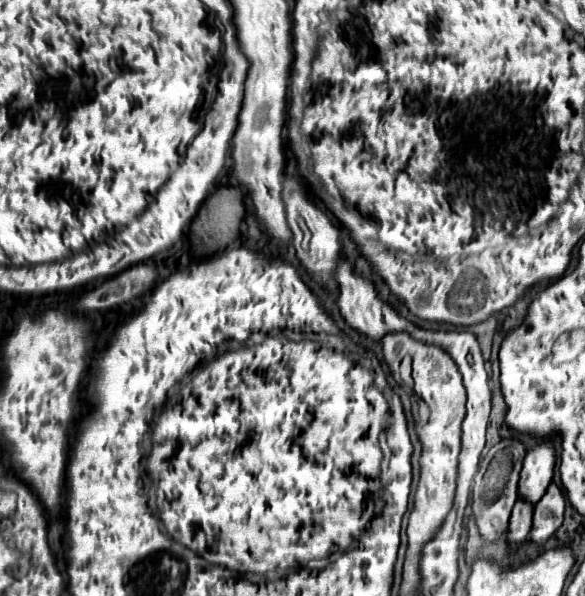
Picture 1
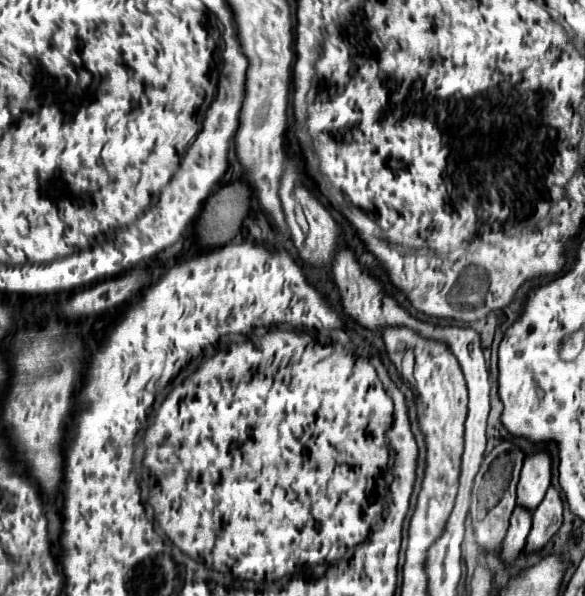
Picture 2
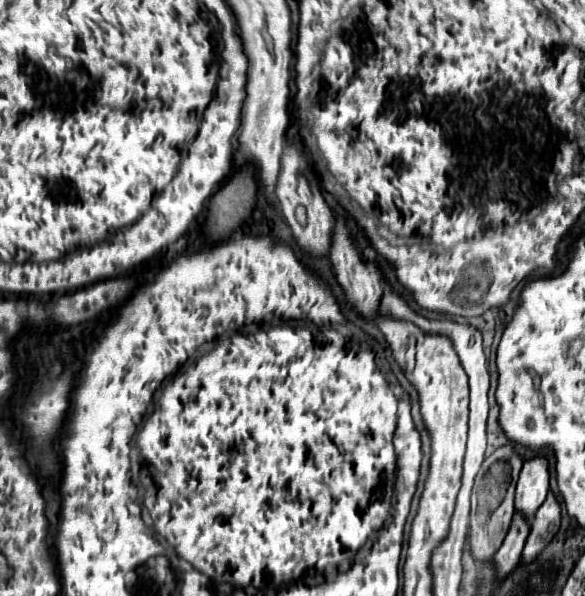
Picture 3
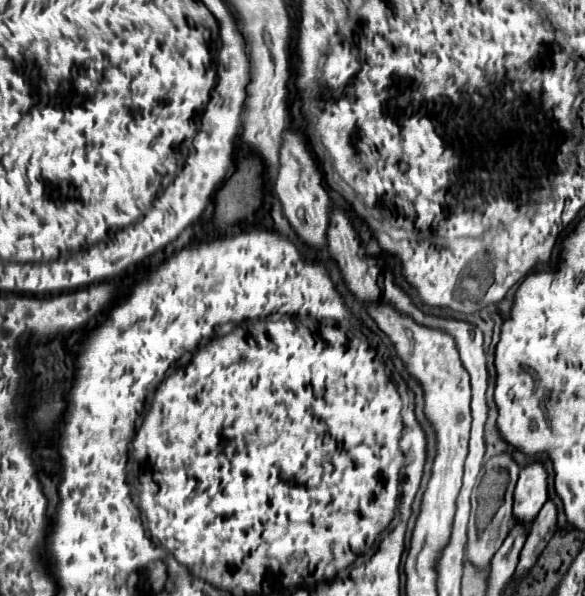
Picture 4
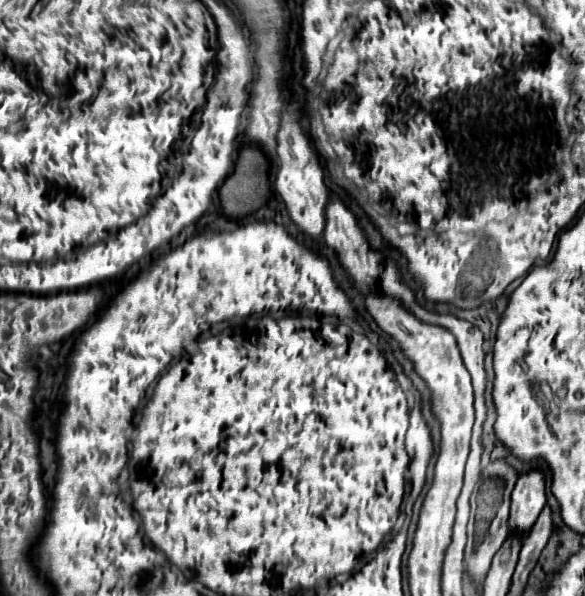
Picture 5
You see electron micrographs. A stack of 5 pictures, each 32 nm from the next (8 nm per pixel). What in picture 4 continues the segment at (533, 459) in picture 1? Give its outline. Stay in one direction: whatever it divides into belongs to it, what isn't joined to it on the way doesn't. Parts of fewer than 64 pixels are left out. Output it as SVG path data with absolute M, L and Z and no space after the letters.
M530 464L522 468L514 490L514 506L512 506L514 522L522 522L522 526L534 522L540 506L548 500L546 478L548 476L542 464Z

